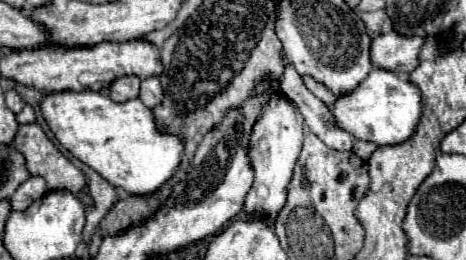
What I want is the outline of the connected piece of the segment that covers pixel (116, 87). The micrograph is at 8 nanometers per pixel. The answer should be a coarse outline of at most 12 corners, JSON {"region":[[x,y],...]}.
{"region":[[122,76],[112,82],[110,98],[126,102],[138,96],[140,78]]}

